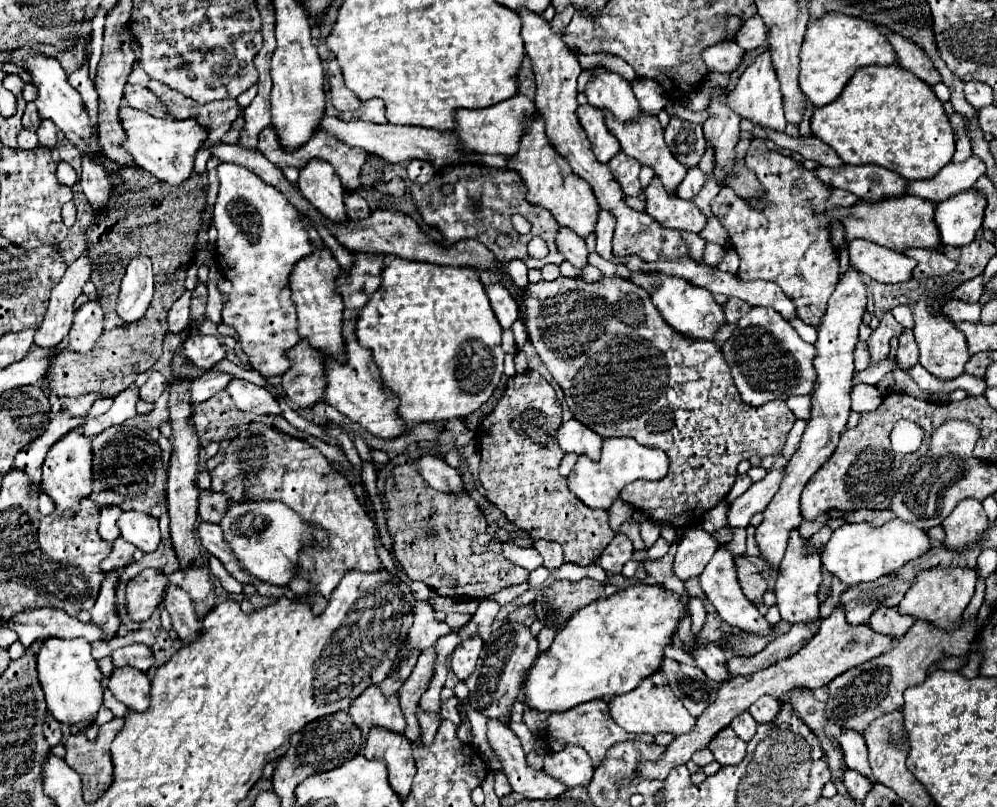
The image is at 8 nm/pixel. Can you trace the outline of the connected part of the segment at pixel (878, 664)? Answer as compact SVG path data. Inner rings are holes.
M915 621L909 633L895 643L889 653L883 653L859 667L853 667L829 683L829 699L825 715L841 729L853 729L863 735L871 721L903 707L903 691L925 681L931 665L945 657L963 657L969 653L971 641L977 637L975 621L961 623L955 631L941 631L925 621Z

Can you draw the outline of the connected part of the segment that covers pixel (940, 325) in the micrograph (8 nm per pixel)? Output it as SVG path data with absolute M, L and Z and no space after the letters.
M921 297L915 305L913 305L913 319L915 319L915 341L919 347L919 363L937 379L949 381L955 379L959 375L965 373L965 363L969 361L969 351L965 345L965 337L961 331L955 329L955 325L951 321L947 321L943 317L941 311L937 311L937 317L929 315L929 297Z

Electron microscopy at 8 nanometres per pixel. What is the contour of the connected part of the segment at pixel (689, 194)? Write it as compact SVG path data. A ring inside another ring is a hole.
M699 167L689 169L687 175L685 175L685 179L681 181L681 185L677 189L677 195L681 199L693 199L701 191L701 187L707 183L707 179L709 179L707 173L703 173Z

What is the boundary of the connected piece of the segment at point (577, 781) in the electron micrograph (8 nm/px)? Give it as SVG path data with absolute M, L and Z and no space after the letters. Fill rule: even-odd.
M569 745L559 753L549 753L545 757L543 769L567 787L587 787L595 771L589 755L577 745Z

